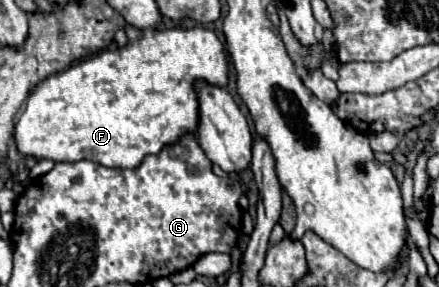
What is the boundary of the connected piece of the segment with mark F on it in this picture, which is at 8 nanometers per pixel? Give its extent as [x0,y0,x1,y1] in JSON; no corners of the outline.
[16,25,230,169]

